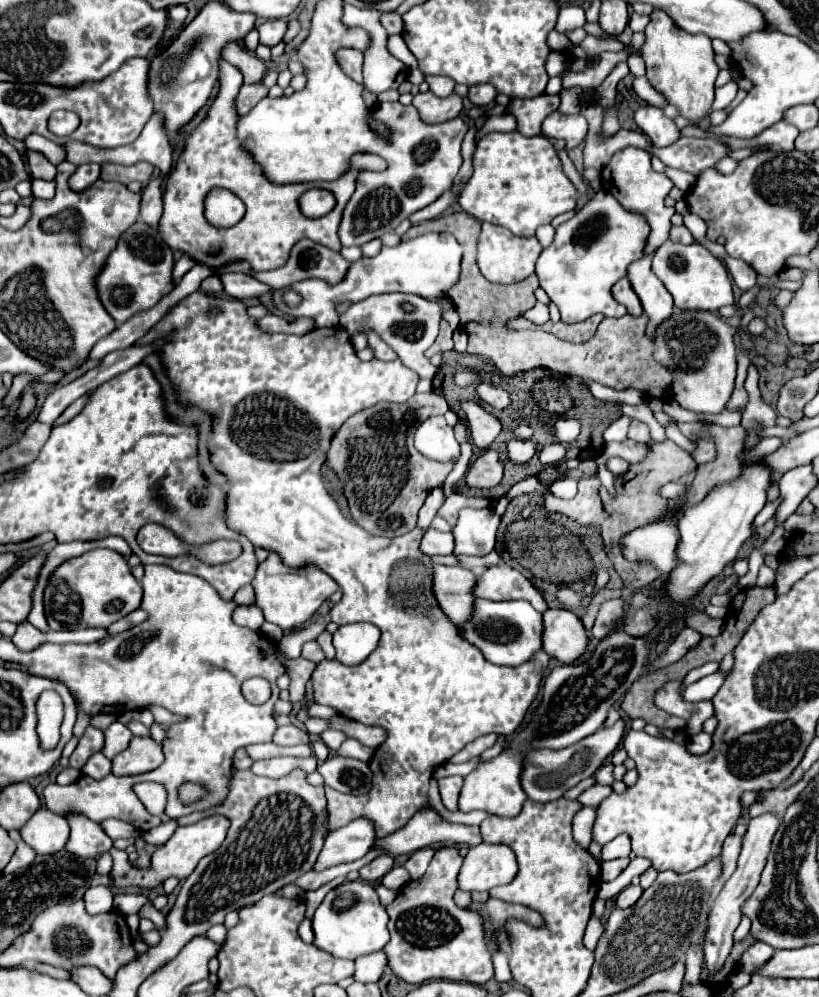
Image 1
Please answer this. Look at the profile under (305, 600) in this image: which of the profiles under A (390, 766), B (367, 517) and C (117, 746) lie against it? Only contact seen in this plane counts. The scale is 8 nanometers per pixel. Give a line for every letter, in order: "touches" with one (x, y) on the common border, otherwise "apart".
A: touches (306, 567)
B: apart
C: apart

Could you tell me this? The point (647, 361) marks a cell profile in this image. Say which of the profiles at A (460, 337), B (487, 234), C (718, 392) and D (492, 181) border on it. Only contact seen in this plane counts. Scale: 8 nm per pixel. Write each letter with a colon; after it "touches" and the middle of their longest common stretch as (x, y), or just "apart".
A: touches (468, 340)
B: touches (482, 273)
C: touches (663, 365)
D: touches (469, 214)

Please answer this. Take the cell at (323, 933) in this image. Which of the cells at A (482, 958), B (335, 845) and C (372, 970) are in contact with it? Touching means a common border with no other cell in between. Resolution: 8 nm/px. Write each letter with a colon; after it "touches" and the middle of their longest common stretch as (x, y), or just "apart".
A: touches (388, 928)
B: apart
C: touches (368, 953)

